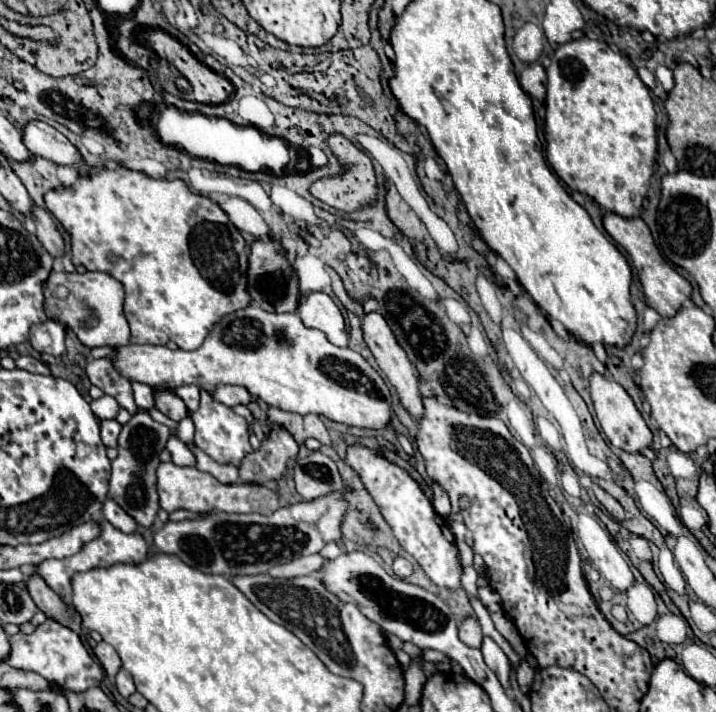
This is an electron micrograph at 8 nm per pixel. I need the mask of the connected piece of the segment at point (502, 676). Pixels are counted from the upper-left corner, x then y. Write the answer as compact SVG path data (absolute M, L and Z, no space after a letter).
M483 636L481 654L483 654L485 664L495 672L495 676L503 684L503 688L509 688L509 672L511 672L511 666L509 666L509 660L507 660L505 652L495 644L493 638Z

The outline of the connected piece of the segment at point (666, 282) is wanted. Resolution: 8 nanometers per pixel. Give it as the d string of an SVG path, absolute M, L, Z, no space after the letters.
M605 214L603 226L609 232L609 236L619 246L623 246L625 252L631 256L633 266L639 272L639 280L643 284L643 292L645 292L645 296L649 300L649 306L655 308L663 318L675 316L675 312L679 312L679 308L683 308L683 304L687 300L691 300L693 286L683 274L679 274L669 262L663 260L663 256L659 254L659 250L657 250L657 246L653 242L649 226L641 218L629 218L627 220L627 218L621 218L617 214Z

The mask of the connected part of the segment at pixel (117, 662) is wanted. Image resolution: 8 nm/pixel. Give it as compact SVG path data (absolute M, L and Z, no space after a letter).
M99 642L95 648L95 656L99 658L101 666L105 668L107 678L115 680L115 672L119 672L119 668L121 668L121 658L117 656L117 652L107 642Z

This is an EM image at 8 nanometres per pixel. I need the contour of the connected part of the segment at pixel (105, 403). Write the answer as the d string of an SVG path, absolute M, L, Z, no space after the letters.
M109 396L99 398L99 402L93 402L91 408L95 410L95 414L97 414L99 418L115 418L115 416L117 416L117 410L119 410L117 402L115 402L113 398L109 398Z

